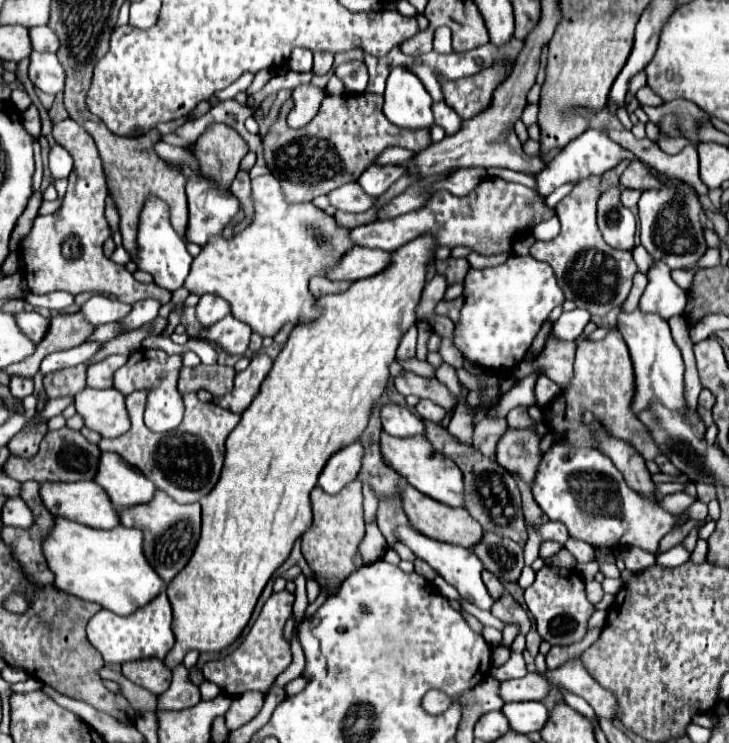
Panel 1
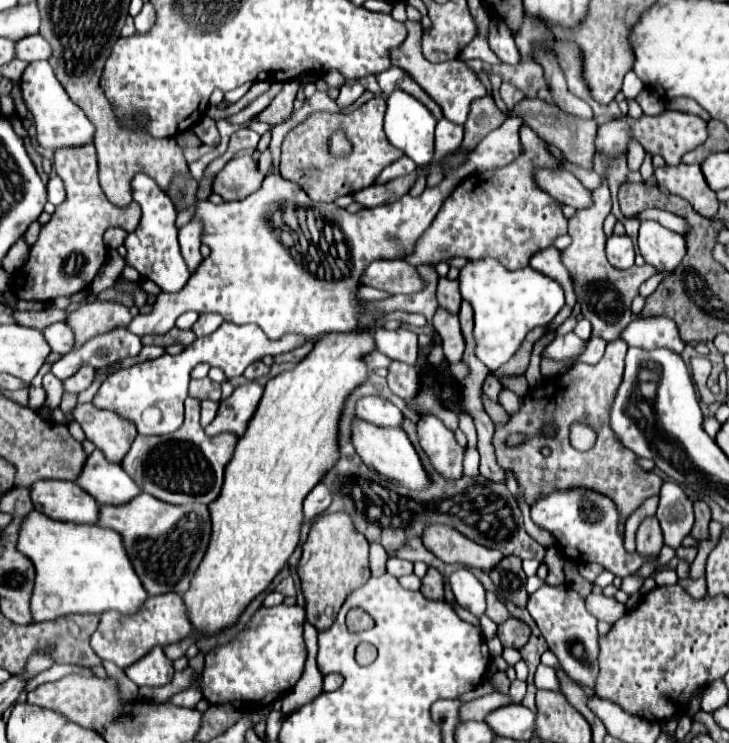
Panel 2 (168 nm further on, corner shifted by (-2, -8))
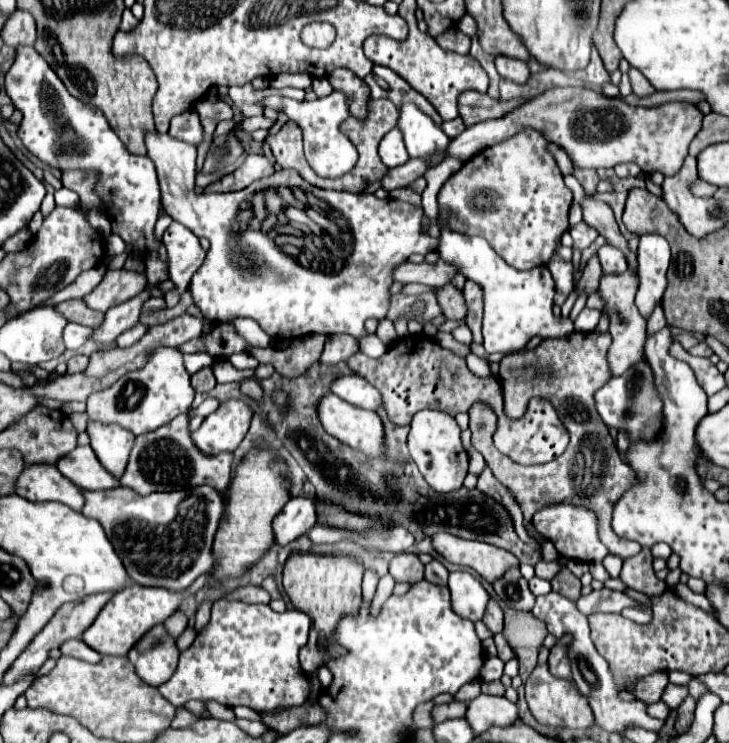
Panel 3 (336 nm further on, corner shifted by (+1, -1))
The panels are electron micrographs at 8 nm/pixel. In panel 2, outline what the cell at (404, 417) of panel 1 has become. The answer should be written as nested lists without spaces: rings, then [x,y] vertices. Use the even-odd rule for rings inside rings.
[[[366,396],[358,400],[356,414],[358,418],[382,428],[394,428],[394,426],[402,428],[402,422],[404,422],[404,414],[392,402],[376,396]]]

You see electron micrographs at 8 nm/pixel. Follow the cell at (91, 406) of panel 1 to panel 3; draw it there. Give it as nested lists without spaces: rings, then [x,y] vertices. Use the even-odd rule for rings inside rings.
[[[89,423],[87,433],[91,437],[91,447],[101,461],[101,465],[121,479],[127,459],[135,441],[135,435],[119,425],[103,425],[103,423]]]

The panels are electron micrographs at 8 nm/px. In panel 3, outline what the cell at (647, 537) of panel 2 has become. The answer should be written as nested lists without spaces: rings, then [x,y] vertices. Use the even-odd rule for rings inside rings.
[[[643,547],[639,555],[625,559],[623,561],[623,571],[621,571],[623,583],[629,585],[635,591],[645,593],[645,595],[663,593],[667,589],[667,585],[665,585],[665,581],[657,579],[651,561],[653,561],[653,555],[647,547]]]

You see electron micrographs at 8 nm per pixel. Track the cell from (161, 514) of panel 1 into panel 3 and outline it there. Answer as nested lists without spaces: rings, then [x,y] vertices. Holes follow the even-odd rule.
[[[129,487],[103,491],[83,491],[85,505],[81,513],[97,519],[115,553],[127,569],[131,581],[147,587],[165,587],[185,591],[201,573],[209,573],[213,557],[213,539],[225,517],[225,493],[213,487],[193,487],[191,491],[137,495]]]

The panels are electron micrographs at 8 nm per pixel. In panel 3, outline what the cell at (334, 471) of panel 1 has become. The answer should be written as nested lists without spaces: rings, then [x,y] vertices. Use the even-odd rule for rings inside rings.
[[[305,497],[289,499],[287,505],[279,511],[279,515],[273,519],[275,545],[287,545],[299,539],[315,523],[317,523],[317,515],[315,515],[313,499],[305,499]]]

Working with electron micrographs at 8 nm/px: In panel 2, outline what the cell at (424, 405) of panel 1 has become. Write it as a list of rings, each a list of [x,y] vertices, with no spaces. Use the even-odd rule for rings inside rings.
[[[422,416],[418,422],[418,438],[422,450],[428,454],[432,466],[448,476],[462,476],[462,452],[464,448],[454,440],[454,432],[448,430],[436,416]]]

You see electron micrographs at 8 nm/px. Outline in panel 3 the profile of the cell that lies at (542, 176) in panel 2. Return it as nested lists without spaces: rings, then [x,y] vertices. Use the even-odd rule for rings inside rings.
[[[587,197],[581,203],[581,209],[583,209],[583,221],[589,223],[591,227],[595,227],[597,233],[603,235],[609,245],[619,247],[619,251],[623,251],[623,255],[627,255],[629,269],[637,273],[637,253],[629,249],[627,239],[619,233],[619,227],[617,227],[617,221],[613,217],[611,207],[603,201],[599,203],[595,197]]]

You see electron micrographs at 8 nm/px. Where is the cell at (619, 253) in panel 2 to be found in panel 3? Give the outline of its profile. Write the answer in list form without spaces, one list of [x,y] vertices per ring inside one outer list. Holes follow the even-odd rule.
[[[603,245],[597,251],[597,255],[599,255],[599,263],[601,263],[603,273],[619,275],[619,273],[627,271],[627,259],[625,259],[625,255],[619,249],[615,249],[611,245]]]

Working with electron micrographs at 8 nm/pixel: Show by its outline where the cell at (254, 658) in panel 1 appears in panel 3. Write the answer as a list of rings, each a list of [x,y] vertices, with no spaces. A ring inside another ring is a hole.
[[[219,599],[213,603],[209,623],[197,633],[193,645],[181,653],[175,675],[157,689],[175,707],[181,707],[191,699],[217,701],[225,707],[245,705],[255,713],[277,713],[283,709],[299,707],[311,693],[311,681],[299,665],[299,649],[307,643],[309,627],[311,619],[297,609],[275,613],[269,605],[247,605],[241,601]]]

